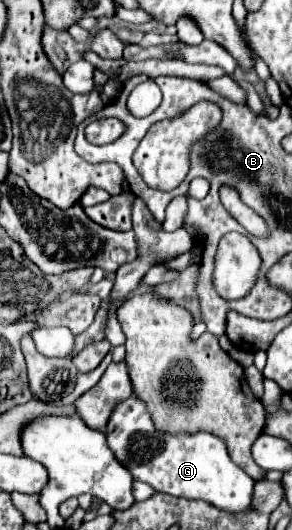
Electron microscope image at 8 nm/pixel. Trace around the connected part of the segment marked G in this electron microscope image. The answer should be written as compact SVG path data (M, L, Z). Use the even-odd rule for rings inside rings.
M135 393L115 405L103 433L115 459L137 481L151 485L157 493L185 499L203 499L229 513L247 511L251 507L251 493L255 481L231 461L227 445L219 435L213 435L209 431L161 431L155 427L145 401L139 399Z

